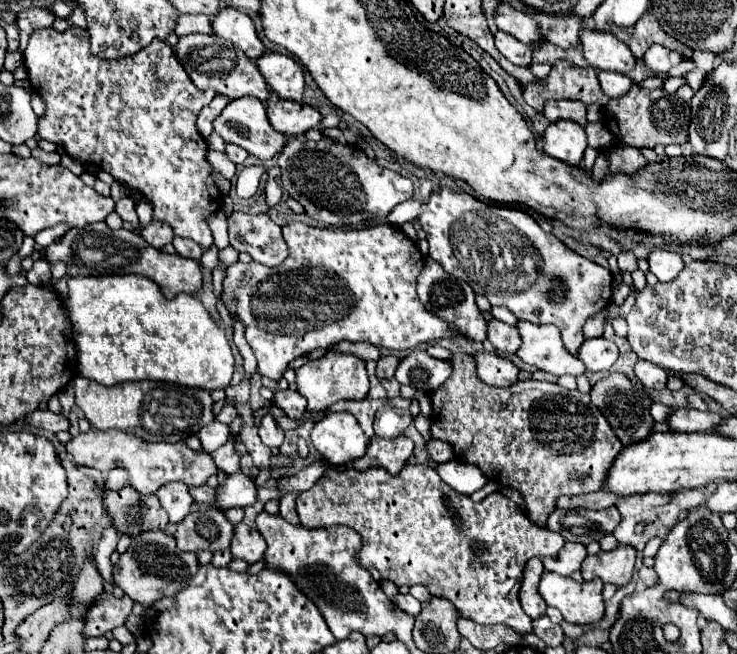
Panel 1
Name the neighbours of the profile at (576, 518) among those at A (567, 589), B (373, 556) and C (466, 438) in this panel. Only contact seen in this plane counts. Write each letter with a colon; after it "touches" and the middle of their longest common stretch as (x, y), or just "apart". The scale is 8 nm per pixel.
A: apart
B: touches (556, 531)
C: touches (548, 516)

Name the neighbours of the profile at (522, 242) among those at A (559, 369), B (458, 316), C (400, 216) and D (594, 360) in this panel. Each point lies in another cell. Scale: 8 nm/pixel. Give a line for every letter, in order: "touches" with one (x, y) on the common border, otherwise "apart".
A: touches (555, 326)
B: touches (452, 275)
C: touches (420, 211)
D: touches (580, 346)

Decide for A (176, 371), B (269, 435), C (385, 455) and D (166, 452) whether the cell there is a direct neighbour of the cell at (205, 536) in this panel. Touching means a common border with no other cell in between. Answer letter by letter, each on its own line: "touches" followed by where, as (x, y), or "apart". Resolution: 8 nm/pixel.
A: apart
B: apart
C: apart
D: apart

